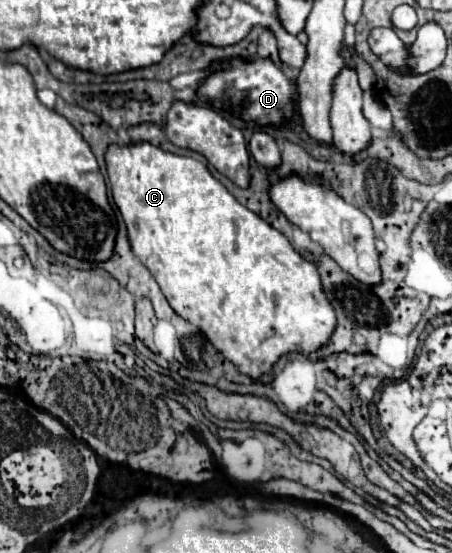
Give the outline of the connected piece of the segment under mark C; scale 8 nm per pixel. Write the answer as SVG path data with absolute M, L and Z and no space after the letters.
M131 142L127 146L119 146L119 144L109 144L107 152L105 152L105 164L107 164L107 174L109 174L109 184L111 184L111 194L113 200L125 220L127 226L127 236L131 242L131 250L135 252L135 256L149 268L149 272L153 274L153 278L157 280L157 284L161 286L169 306L185 320L189 320L193 326L197 326L211 342L213 346L227 358L231 360L239 372L251 376L251 378L259 378L263 372L269 372L273 368L273 364L277 362L277 358L285 352L301 352L301 354L311 354L313 350L317 350L319 346L323 346L331 332L335 330L335 312L329 306L327 296L321 290L321 282L319 282L319 272L315 268L313 262L301 258L291 242L273 226L269 226L265 220L261 220L257 214L253 214L251 210L247 210L243 204L239 204L229 192L227 188L215 180L211 176L211 172L207 170L207 166L195 158L189 156L177 156L177 154L169 154L165 150L161 150L159 146L153 146L151 142Z

